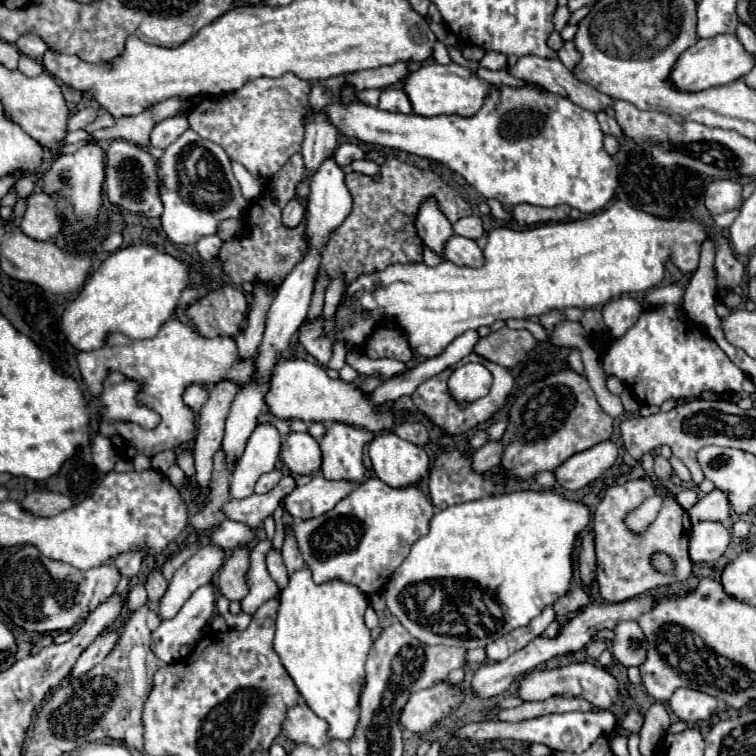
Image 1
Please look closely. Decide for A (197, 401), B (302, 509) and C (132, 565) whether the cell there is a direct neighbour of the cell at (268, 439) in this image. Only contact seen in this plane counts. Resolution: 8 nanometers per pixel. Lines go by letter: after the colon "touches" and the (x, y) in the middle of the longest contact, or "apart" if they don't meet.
A: apart
B: apart
C: apart

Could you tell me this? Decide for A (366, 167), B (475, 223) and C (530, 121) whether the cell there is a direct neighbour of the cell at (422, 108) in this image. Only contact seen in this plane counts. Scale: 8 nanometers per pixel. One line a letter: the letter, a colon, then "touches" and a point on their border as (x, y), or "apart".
A: apart
B: apart
C: touches (454, 114)

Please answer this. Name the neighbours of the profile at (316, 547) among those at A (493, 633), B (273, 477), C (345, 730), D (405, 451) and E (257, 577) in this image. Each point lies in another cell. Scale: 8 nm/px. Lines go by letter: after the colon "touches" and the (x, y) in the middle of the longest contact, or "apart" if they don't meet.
A: touches (410, 548)
B: apart
C: touches (335, 579)
D: touches (395, 487)
E: apart

